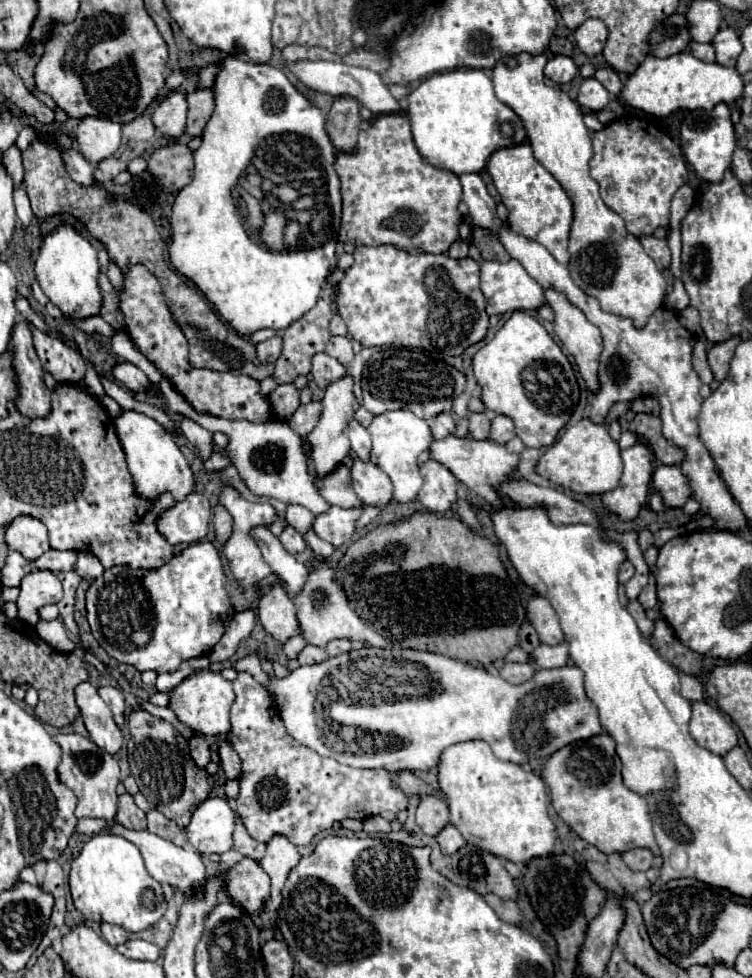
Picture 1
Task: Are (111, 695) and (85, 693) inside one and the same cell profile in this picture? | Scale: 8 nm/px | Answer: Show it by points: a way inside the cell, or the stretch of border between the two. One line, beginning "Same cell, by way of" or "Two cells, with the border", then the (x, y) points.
Two cells, with the border (97, 689), (98, 693), (100, 694), (100, 697), (108, 704), (108, 707), (112, 710), (113, 718), (115, 719), (116, 725), (121, 730), (123, 730)

